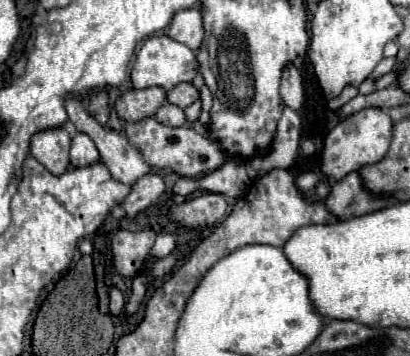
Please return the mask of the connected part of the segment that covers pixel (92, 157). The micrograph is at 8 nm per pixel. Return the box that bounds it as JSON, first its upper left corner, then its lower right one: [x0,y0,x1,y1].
[71,133,99,167]

